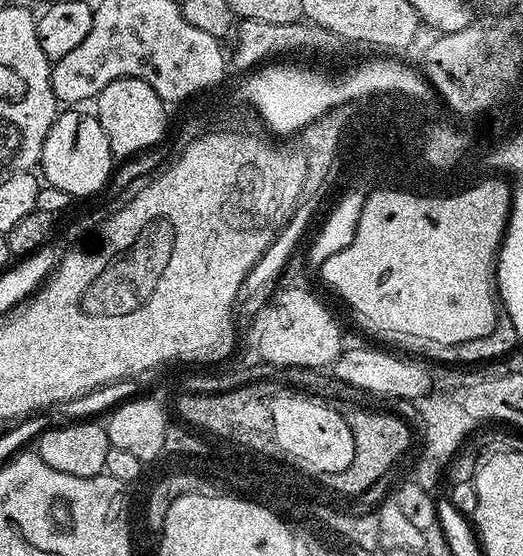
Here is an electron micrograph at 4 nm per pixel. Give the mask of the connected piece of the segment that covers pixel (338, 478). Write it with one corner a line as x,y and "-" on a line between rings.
360,407
343,408
344,420
354,433
354,461
342,473
327,476
329,483
340,495
360,495
368,491
400,458
408,447
412,435
408,427
396,415
387,415
384,411
363,411

